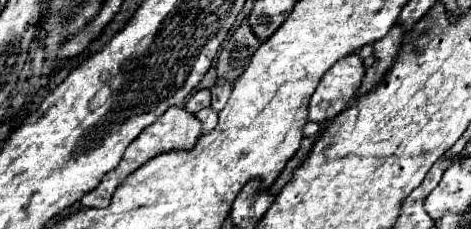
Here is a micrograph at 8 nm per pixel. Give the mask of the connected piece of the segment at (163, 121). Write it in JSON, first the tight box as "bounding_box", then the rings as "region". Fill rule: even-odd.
{"bounding_box":[81,107,201,209],"region":[[[171,107],[169,111],[165,111],[153,125],[149,125],[149,127],[127,147],[121,163],[101,179],[101,183],[97,185],[97,189],[93,189],[91,193],[87,193],[87,195],[81,199],[81,205],[83,205],[83,207],[97,207],[97,209],[99,209],[99,207],[107,207],[107,205],[111,203],[111,197],[113,197],[115,189],[117,189],[117,187],[121,185],[121,181],[123,181],[125,177],[129,177],[135,169],[139,169],[143,163],[147,163],[149,159],[153,159],[153,157],[159,155],[159,153],[167,153],[167,151],[175,151],[175,149],[189,151],[189,149],[197,143],[199,135],[201,135],[199,119],[197,119],[195,115],[191,115],[191,113],[187,113],[183,107]]]}

